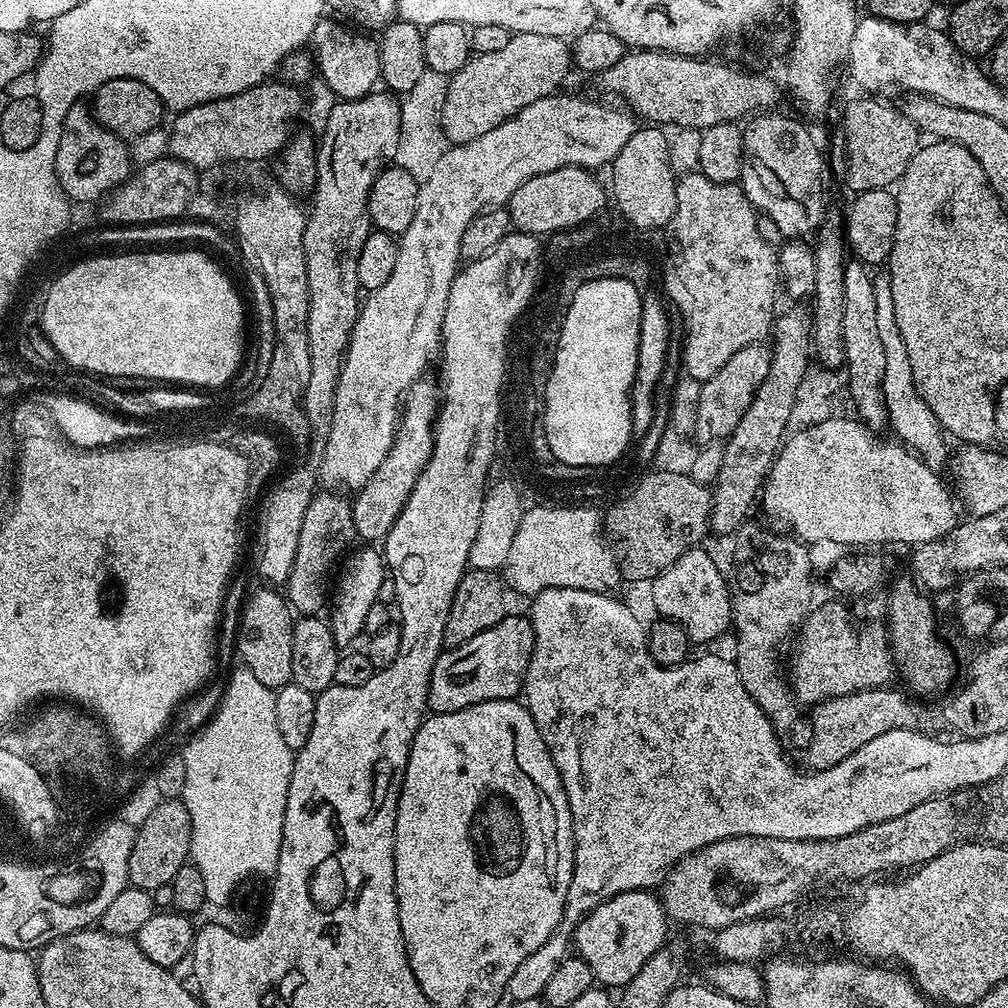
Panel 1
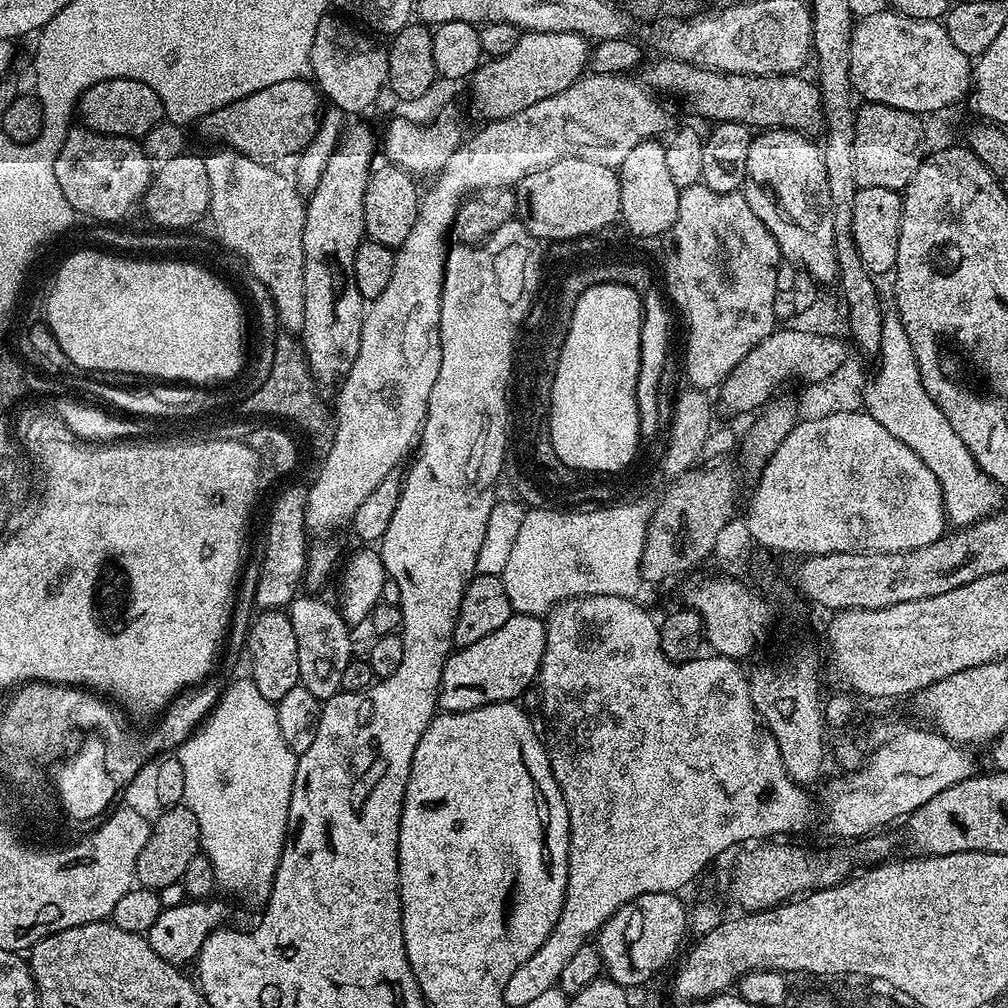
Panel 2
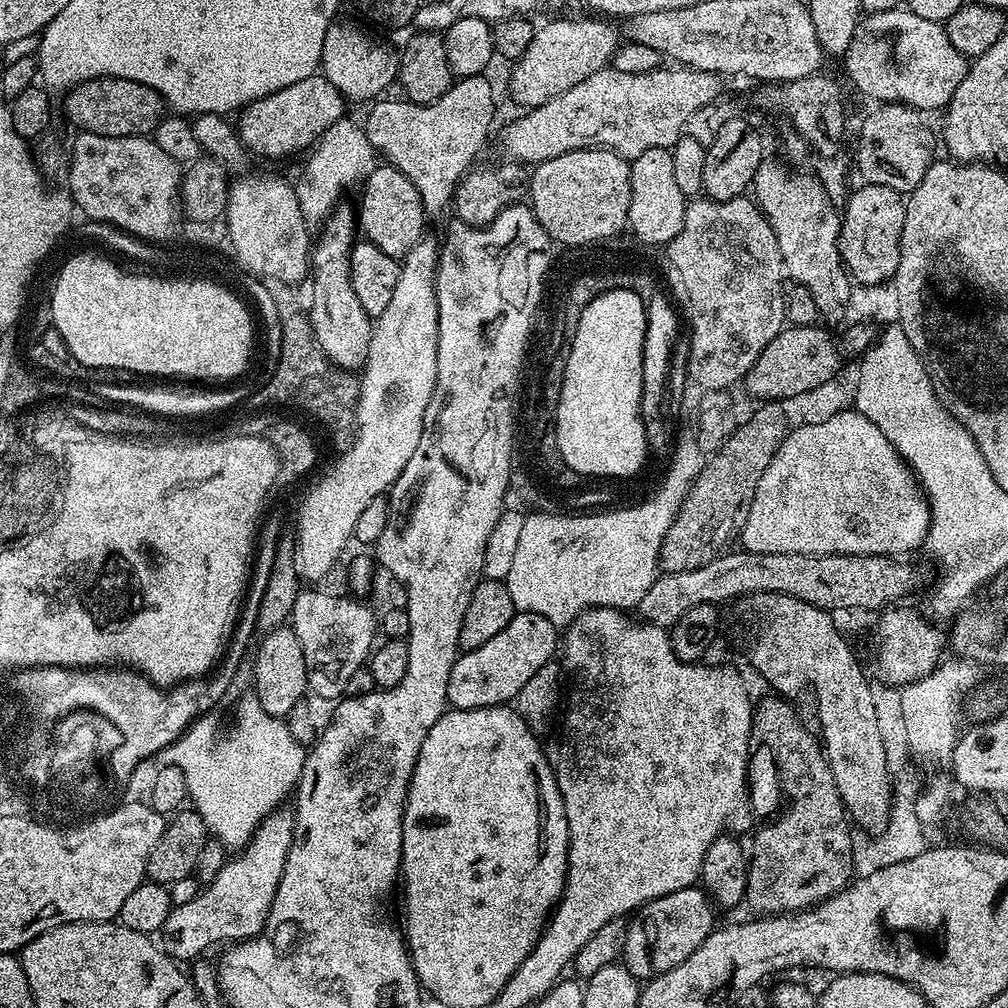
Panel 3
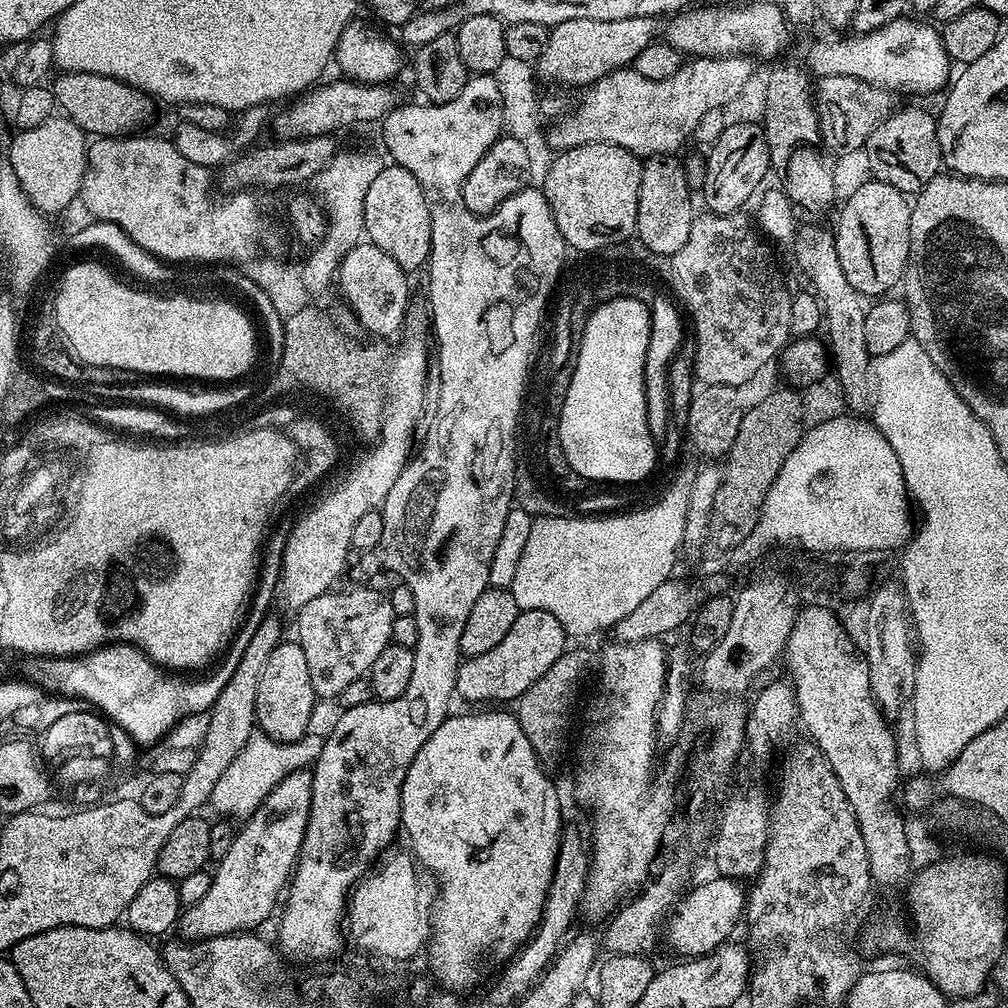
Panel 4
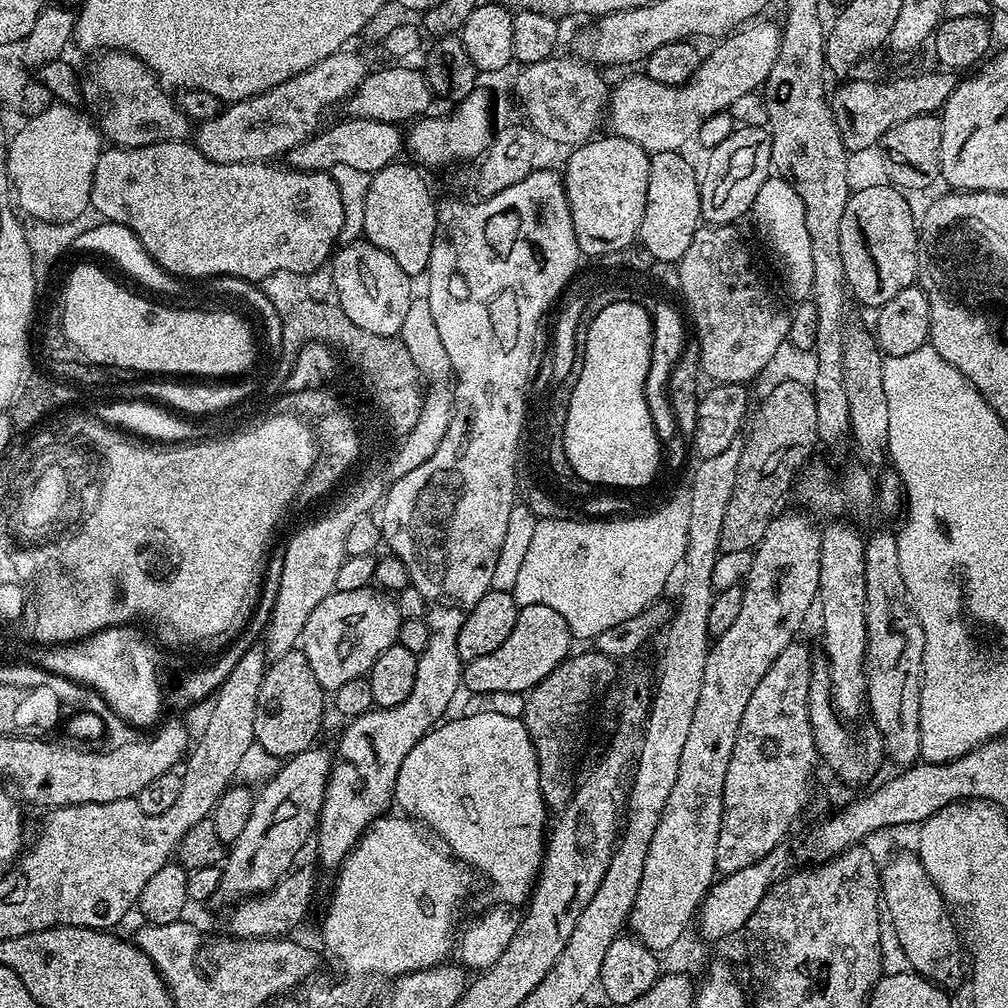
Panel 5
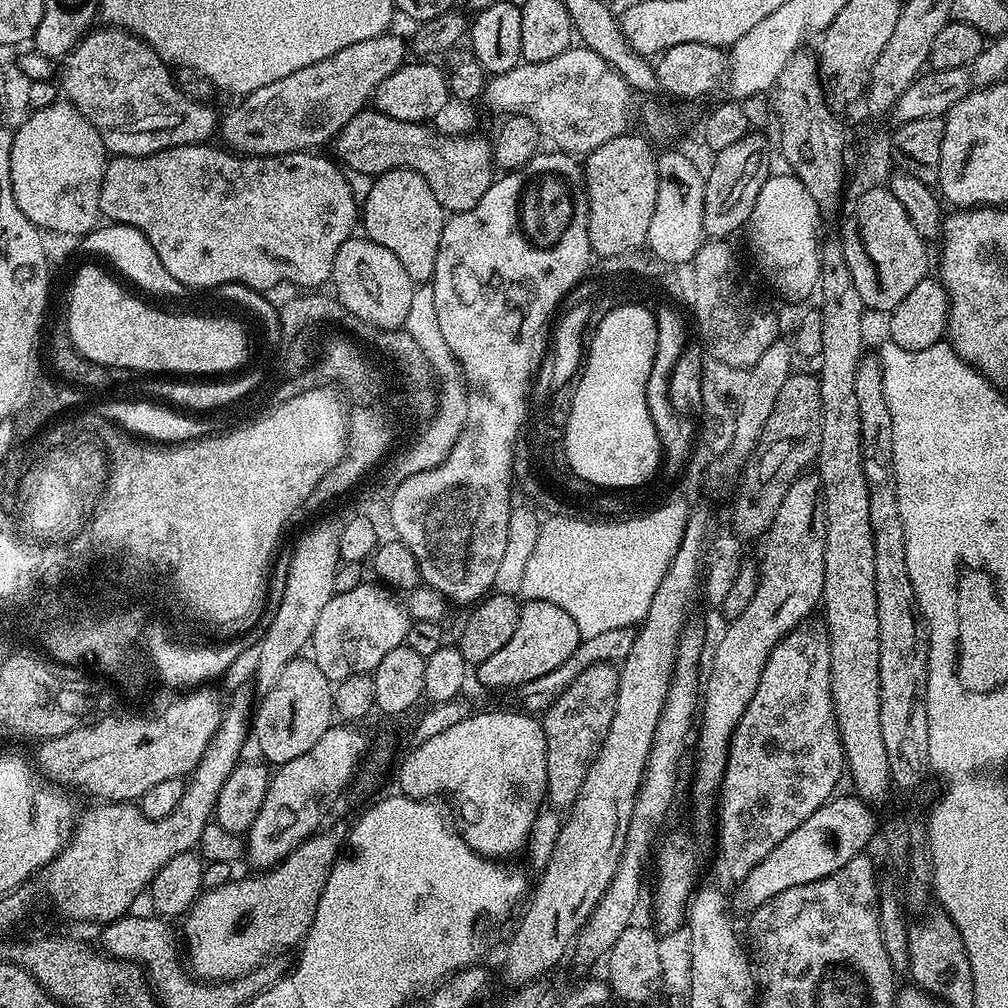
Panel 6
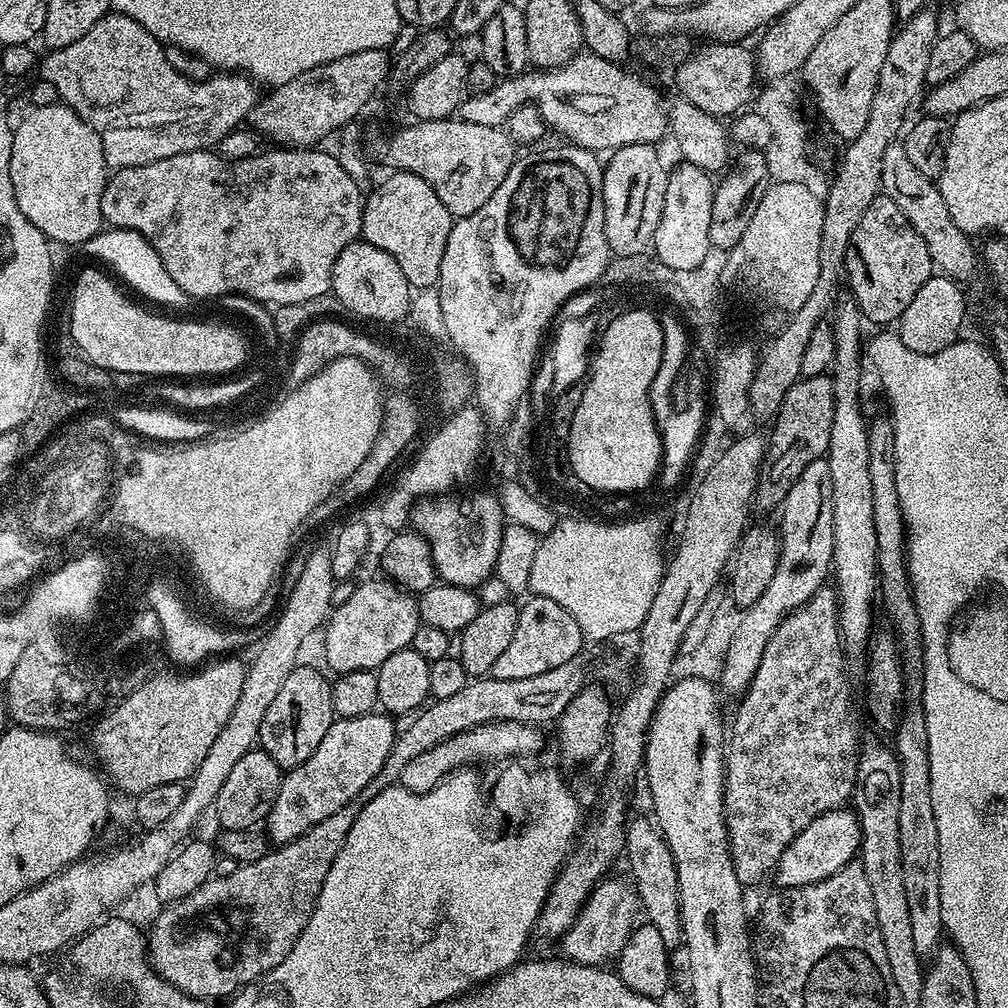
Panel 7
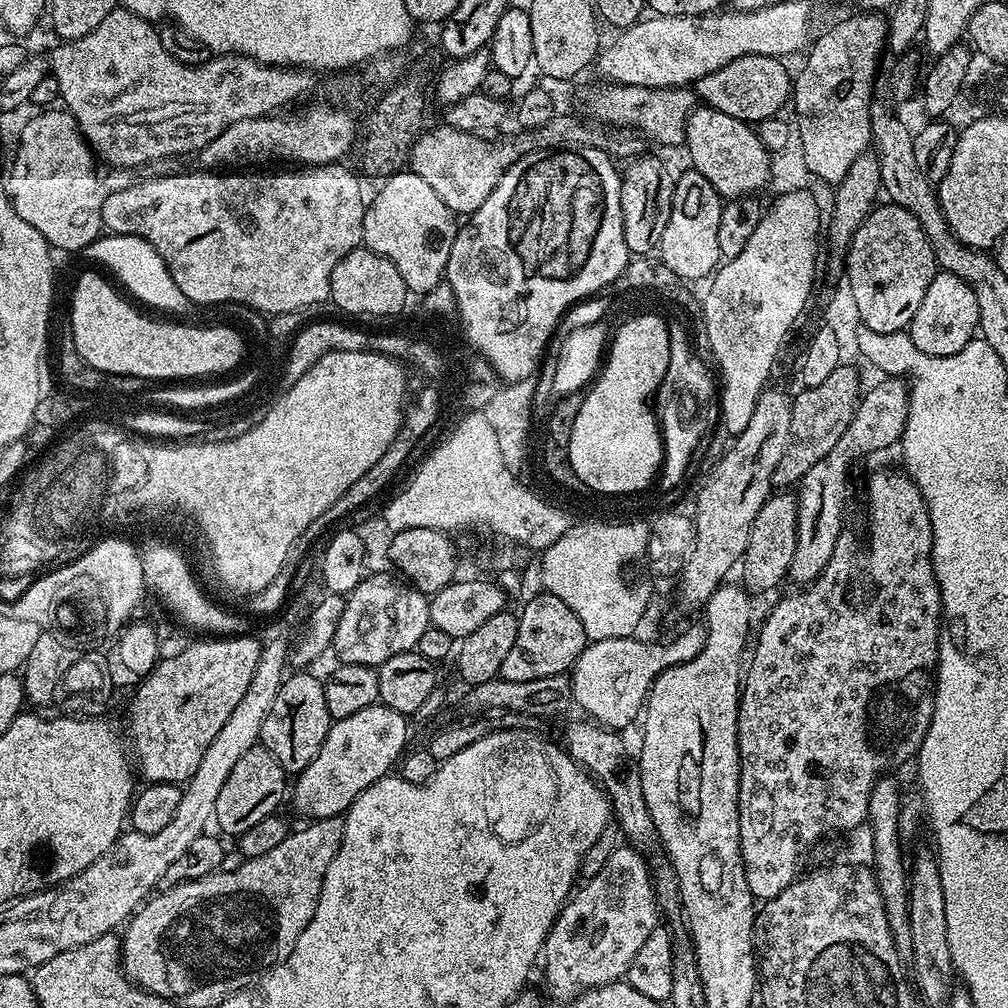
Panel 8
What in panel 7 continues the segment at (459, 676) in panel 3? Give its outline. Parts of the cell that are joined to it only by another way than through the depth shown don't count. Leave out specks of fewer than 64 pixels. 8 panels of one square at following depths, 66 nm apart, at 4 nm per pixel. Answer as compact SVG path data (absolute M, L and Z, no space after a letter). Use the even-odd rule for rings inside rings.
M529 595L527 599L525 604L519 605L520 613L514 639L499 656L498 662L494 662L490 673L494 678L530 678L533 674L554 670L554 666L570 662L570 658L577 656L580 649L585 647L586 638L578 622L574 622L574 618L570 618L570 614L566 614L566 610L558 606L558 602L533 595Z

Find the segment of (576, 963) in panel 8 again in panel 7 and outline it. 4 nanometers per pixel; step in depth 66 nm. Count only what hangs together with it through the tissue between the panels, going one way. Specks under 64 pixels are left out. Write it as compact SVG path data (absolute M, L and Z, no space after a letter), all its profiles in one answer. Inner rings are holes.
M610 876L600 881L588 896L574 926L561 937L563 955L573 963L588 964L592 967L617 959L635 925L634 916L636 912L638 914L638 907L635 887L628 880L626 882Z

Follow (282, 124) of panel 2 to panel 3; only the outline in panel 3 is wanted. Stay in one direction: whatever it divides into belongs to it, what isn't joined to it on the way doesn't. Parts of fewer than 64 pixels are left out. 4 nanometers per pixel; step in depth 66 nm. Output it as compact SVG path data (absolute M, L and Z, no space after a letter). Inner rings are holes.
M323 74L302 78L294 86L286 86L266 98L258 98L239 113L238 133L249 153L280 160L295 152L311 149L324 131L346 116L346 99Z

